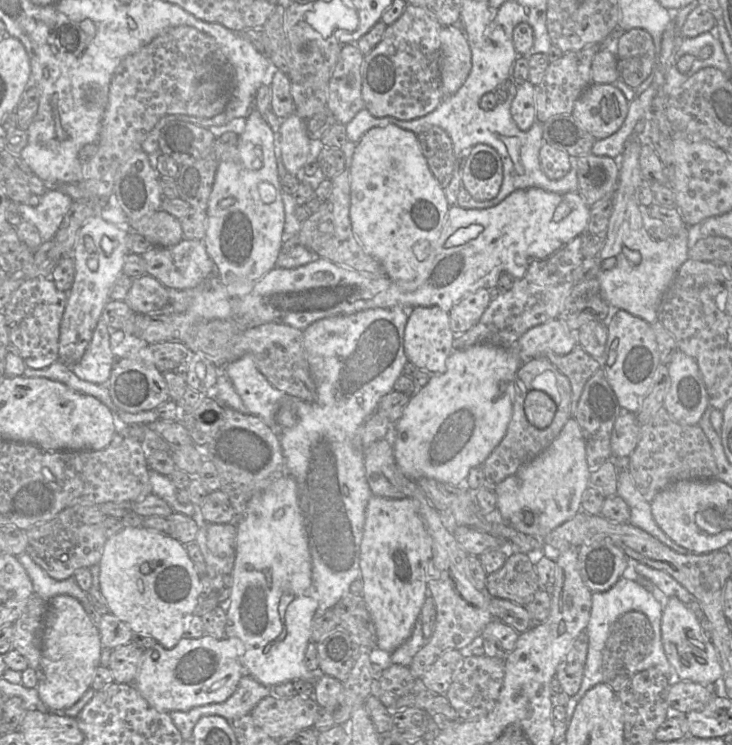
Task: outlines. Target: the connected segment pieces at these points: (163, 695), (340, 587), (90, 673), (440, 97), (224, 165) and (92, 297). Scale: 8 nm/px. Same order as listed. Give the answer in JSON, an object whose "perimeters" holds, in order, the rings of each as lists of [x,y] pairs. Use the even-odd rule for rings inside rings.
{"perimeters":[[[[206,633],[197,639],[182,637],[171,649],[166,649],[157,642],[153,647],[145,649],[133,685],[149,705],[159,712],[187,711],[201,705],[222,703],[234,693],[240,678],[246,674],[243,667],[244,654],[244,643],[236,637],[217,639]]],[[[391,307],[391,308],[370,308],[352,314],[336,315],[315,321],[303,330],[304,347],[308,356],[310,372],[316,384],[317,397],[315,401],[308,402],[297,397],[290,396],[285,392],[276,389],[269,383],[266,377],[259,371],[251,354],[245,354],[241,358],[223,365],[225,370],[241,397],[244,405],[247,407],[249,414],[258,416],[267,425],[269,425],[277,434],[282,453],[285,459],[286,473],[294,477],[297,483],[297,499],[299,508],[303,518],[306,538],[309,546],[312,561],[312,588],[318,602],[316,614],[324,614],[325,611],[332,609],[339,600],[350,592],[351,583],[357,578],[361,578],[360,569],[360,546],[363,537],[364,524],[366,519],[366,508],[369,499],[373,493],[370,489],[366,478],[366,470],[364,464],[364,451],[360,440],[360,430],[366,420],[376,411],[381,399],[394,390],[394,384],[397,378],[403,374],[404,365],[408,359],[404,352],[404,331],[408,320],[408,310],[412,308]],[[281,406],[289,406],[296,414],[298,421],[293,427],[287,428],[279,426],[275,420],[277,411]]],[[[61,594],[48,602],[37,690],[41,701],[50,710],[72,707],[91,687],[96,668],[100,665],[101,648],[99,630],[77,598]]],[[[407,5],[399,19],[387,26],[381,41],[364,56],[362,64],[364,106],[374,117],[413,120],[431,113],[445,99],[440,73],[440,33],[443,27],[424,8],[414,5]]],[[[254,106],[246,117],[245,128],[239,140],[241,146],[246,143],[255,145],[256,159],[253,168],[256,170],[248,170],[235,160],[226,160],[219,164],[206,209],[207,229],[203,239],[206,251],[215,264],[215,272],[232,299],[240,299],[249,294],[255,284],[275,267],[285,239],[283,186],[278,176],[274,132],[265,117]]],[[[100,215],[88,218],[78,232],[72,253],[75,279],[67,293],[67,302],[60,324],[59,361],[72,369],[89,345],[102,311],[110,300],[109,293],[117,278],[123,274],[128,250],[129,232],[105,221]]]]}

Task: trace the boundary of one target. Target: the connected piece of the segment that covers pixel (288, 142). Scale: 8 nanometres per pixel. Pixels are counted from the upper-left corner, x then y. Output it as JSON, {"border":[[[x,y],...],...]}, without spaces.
{"border":[[[293,112],[281,121],[278,134],[282,159],[287,172],[315,190],[327,178],[319,168],[312,176],[305,173],[304,165],[307,163],[312,142],[307,134],[307,121]]]}

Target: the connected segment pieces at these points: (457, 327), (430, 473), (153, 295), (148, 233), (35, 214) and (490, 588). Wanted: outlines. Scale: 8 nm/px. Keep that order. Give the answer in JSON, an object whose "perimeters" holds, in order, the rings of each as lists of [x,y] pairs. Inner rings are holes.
{"perimeters":[[[[480,288],[468,293],[453,305],[448,314],[454,334],[466,332],[477,324],[491,299],[489,289]]],[[[479,343],[454,350],[446,360],[446,371],[431,374],[428,383],[410,396],[401,418],[393,425],[390,441],[399,469],[415,481],[428,477],[465,485],[470,470],[483,465],[505,436],[512,415],[512,385],[522,363],[517,348]]],[[[143,275],[134,278],[124,302],[135,313],[154,313],[168,306],[171,290],[156,278]]],[[[162,209],[129,221],[131,230],[144,236],[155,247],[173,246],[184,238],[179,219]]],[[[48,190],[37,206],[17,203],[22,218],[33,224],[39,231],[43,241],[52,239],[57,233],[73,200],[70,196],[58,190]]],[[[515,552],[497,571],[487,575],[486,593],[525,606],[541,589],[535,569],[535,556]]]]}

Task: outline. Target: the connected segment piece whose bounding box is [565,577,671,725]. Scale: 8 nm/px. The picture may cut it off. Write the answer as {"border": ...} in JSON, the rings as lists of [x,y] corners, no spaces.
{"border":[[[621,577],[610,589],[592,593],[590,619],[586,627],[589,637],[588,653],[579,691],[570,697],[566,708],[567,725],[584,694],[604,682],[618,693],[636,672],[650,667],[659,669],[668,679],[670,663],[661,640],[663,607],[646,588],[634,580]]]}

